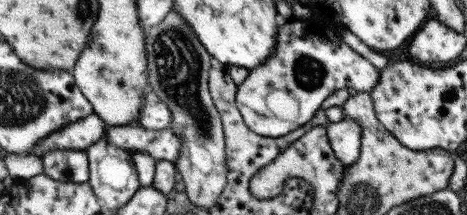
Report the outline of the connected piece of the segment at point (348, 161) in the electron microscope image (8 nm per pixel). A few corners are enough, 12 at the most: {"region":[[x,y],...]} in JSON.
{"region":[[344,118],[327,125],[338,160],[352,166],[360,154],[363,128]]}

